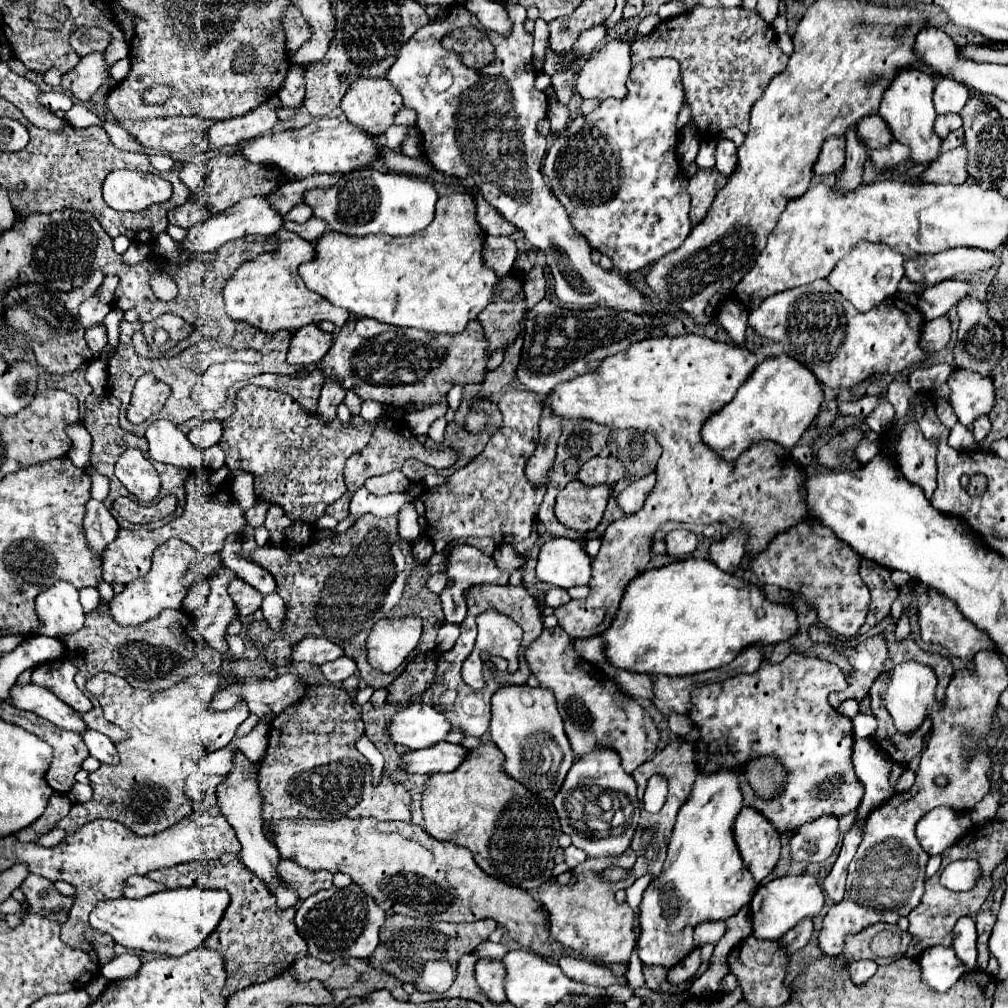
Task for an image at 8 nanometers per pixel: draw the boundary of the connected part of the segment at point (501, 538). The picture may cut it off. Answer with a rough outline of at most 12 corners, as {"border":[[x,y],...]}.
{"border":[[503,393],[485,451],[413,501],[431,541],[531,535],[543,397]]}

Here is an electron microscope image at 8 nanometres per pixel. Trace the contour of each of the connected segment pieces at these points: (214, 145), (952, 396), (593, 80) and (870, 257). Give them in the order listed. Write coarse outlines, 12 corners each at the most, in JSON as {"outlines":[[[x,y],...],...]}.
{"outlines":[[[267,103],[211,127],[209,151],[271,131],[277,111]],[[953,369],[949,401],[969,427],[995,403],[991,377]],[[609,41],[579,71],[583,99],[625,97],[631,41]],[[859,243],[827,281],[859,311],[897,293],[903,255]]]}

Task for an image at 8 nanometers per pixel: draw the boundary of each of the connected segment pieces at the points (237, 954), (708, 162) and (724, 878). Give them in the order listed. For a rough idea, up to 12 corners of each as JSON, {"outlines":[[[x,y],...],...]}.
{"outlines":[[[237,857],[147,875],[231,895],[203,943],[225,957],[229,997],[307,955],[295,907]],[[701,141],[695,163],[715,167],[715,141]],[[739,771],[697,775],[639,907],[643,965],[677,965],[697,923],[757,883],[733,835]]]}

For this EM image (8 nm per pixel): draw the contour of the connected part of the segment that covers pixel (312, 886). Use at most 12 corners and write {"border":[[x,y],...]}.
{"border":[[279,859],[281,883],[293,887],[299,901],[333,887],[333,873],[305,871],[291,859]]}

